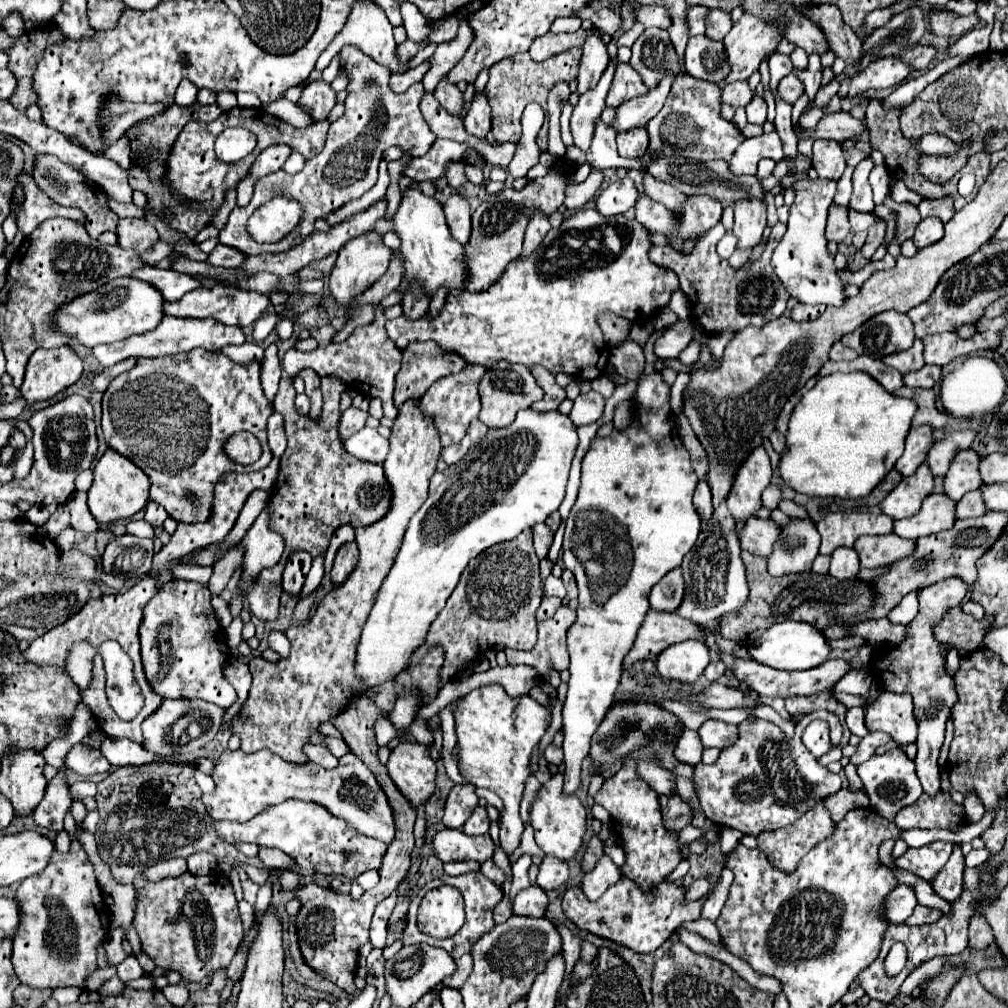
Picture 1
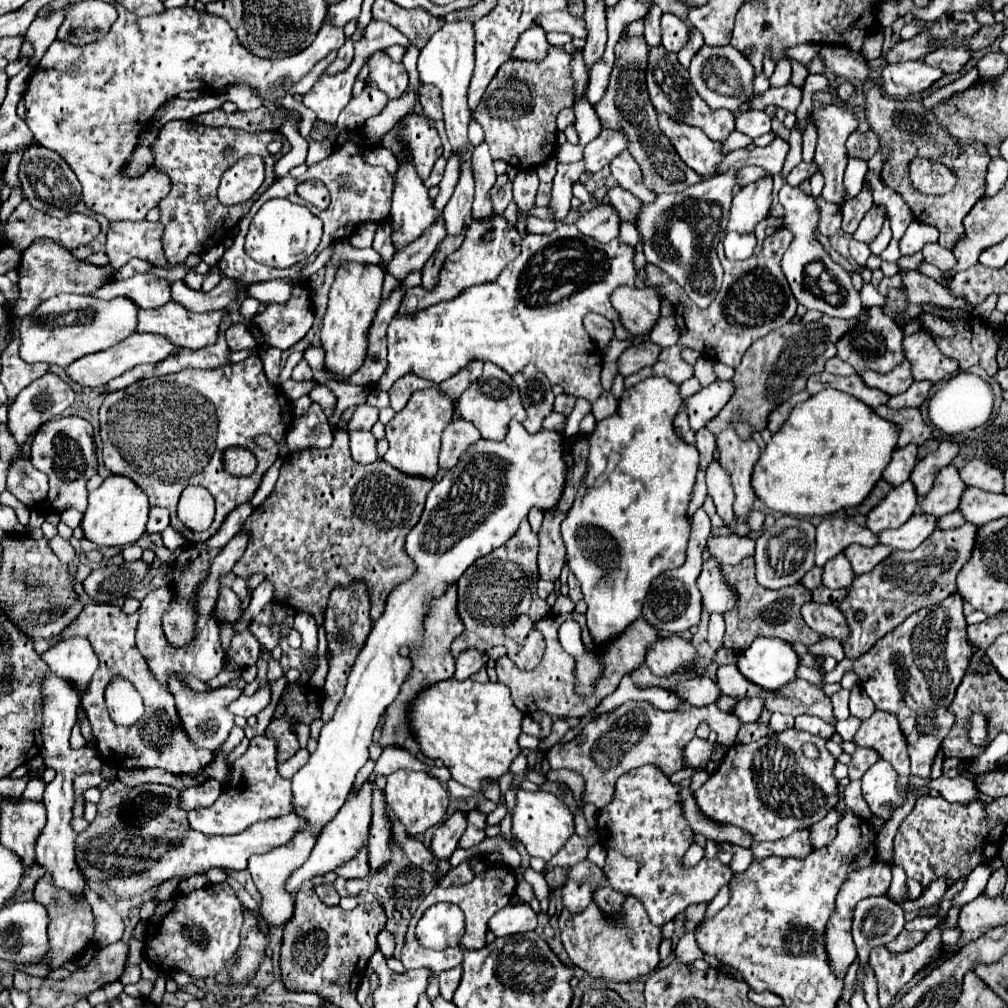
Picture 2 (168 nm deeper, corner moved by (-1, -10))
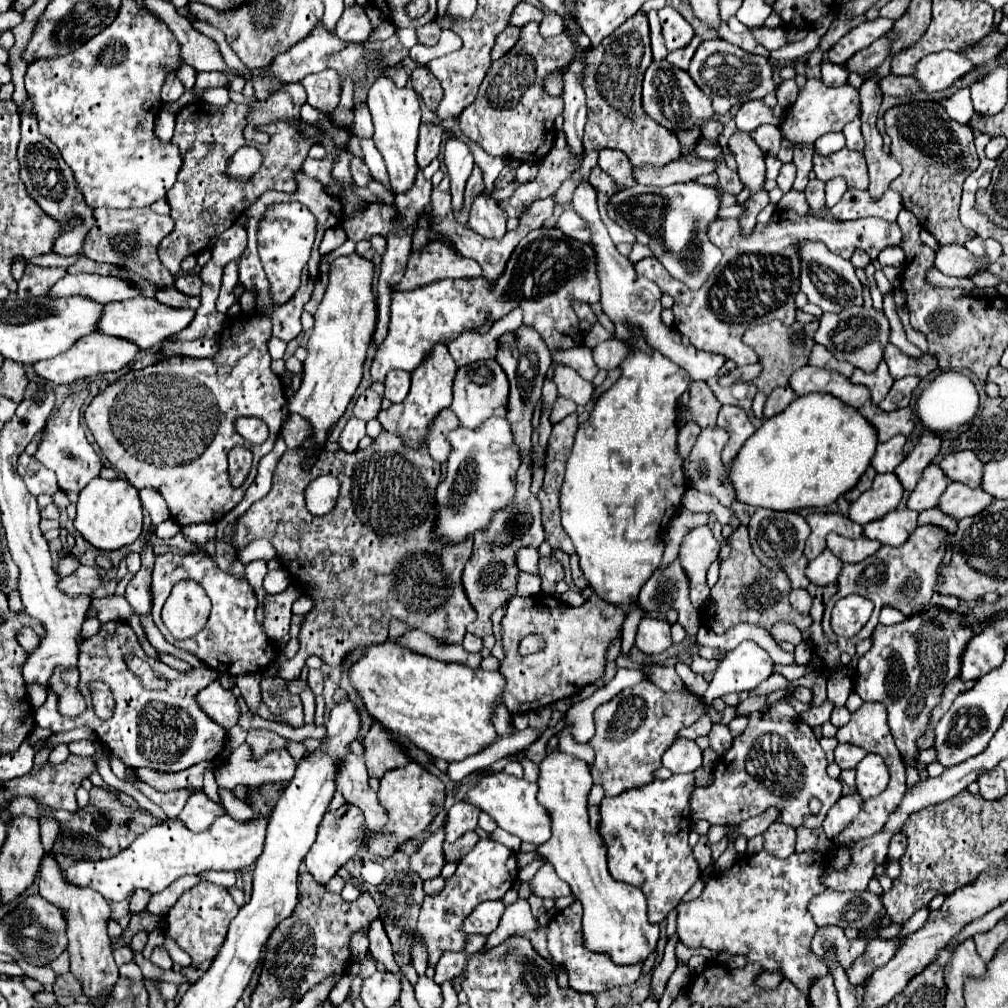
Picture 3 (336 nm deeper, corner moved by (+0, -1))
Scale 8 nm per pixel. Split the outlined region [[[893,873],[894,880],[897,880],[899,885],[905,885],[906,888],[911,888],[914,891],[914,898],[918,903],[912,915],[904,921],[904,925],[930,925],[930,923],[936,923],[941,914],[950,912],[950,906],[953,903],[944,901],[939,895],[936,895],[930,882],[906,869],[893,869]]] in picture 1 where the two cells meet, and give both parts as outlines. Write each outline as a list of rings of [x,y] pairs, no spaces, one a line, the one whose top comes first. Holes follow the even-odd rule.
[[[893,869],[894,880],[897,880],[899,885],[905,885],[906,888],[911,888],[914,891],[914,898],[916,898],[918,905],[924,905],[926,908],[937,909],[942,914],[950,912],[952,902],[944,901],[939,895],[933,891],[930,882],[918,877],[918,875],[911,873],[906,869]]]
[[[924,905],[915,906],[915,909],[911,916],[904,921],[904,925],[908,926],[921,926],[930,925],[930,923],[936,923],[941,917],[941,911],[937,909],[930,909],[924,907]]]

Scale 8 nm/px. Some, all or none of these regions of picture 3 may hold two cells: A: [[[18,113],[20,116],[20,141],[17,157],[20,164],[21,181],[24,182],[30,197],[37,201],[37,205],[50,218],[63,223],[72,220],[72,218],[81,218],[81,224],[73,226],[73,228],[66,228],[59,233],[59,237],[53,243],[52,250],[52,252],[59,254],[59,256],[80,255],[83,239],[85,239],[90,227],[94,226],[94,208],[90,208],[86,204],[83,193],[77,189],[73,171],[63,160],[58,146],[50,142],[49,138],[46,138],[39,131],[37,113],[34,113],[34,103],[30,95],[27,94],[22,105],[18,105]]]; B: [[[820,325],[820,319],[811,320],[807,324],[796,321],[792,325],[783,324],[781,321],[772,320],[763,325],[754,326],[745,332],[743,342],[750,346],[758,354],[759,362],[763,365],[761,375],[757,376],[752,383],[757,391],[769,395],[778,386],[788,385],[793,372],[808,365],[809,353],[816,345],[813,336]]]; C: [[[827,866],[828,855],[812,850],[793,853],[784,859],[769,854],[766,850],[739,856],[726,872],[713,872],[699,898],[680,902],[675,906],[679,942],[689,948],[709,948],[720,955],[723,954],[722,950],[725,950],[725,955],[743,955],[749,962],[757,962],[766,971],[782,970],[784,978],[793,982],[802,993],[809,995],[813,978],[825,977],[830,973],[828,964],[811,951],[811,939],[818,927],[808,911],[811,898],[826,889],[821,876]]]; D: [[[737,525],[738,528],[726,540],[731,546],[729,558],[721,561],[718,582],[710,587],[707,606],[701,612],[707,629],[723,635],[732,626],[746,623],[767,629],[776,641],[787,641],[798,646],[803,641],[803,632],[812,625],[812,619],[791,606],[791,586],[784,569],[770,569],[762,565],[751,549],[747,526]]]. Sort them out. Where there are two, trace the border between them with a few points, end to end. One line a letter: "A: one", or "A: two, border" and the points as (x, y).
A: one
B: one
C: one
D: two, border (770, 630), (776, 622), (781, 620), (784, 622), (789, 621), (802, 633)

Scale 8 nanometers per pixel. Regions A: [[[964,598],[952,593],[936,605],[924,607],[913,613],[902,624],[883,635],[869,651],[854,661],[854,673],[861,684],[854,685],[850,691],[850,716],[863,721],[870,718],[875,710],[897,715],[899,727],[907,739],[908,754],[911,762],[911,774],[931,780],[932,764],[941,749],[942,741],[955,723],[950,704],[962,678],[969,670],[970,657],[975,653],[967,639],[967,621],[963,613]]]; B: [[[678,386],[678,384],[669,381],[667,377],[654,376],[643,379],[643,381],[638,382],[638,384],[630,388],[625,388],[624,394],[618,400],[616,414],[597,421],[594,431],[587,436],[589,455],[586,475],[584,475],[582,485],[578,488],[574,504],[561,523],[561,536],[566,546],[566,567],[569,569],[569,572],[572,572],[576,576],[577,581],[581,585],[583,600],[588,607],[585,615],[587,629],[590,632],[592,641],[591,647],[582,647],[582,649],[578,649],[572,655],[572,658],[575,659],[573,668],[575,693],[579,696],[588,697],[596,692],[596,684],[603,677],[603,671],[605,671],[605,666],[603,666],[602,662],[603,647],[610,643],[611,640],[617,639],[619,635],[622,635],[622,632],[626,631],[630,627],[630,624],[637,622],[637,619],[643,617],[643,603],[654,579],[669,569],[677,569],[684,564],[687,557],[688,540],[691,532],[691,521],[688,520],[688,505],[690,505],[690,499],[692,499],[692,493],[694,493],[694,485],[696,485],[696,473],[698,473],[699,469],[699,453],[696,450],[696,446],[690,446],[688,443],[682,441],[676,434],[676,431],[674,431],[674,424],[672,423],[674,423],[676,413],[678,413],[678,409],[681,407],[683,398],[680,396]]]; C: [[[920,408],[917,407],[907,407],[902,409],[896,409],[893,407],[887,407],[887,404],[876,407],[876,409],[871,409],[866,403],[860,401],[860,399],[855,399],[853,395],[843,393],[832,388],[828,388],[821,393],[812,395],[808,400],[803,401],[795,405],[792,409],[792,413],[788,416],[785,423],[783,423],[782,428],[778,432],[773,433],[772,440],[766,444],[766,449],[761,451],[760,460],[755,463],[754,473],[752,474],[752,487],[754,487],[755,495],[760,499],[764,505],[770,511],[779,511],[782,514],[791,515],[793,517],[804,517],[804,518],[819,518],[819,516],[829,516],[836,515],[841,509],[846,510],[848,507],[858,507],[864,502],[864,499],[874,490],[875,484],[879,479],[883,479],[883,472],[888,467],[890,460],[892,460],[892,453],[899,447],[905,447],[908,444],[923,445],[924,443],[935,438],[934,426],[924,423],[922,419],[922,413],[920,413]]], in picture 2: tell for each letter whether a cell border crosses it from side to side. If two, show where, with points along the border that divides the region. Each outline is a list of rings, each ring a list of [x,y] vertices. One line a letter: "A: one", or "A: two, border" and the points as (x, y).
A: two, border (861, 684), (860, 686), (876, 709)
B: one
C: two, border (872, 410), (884, 418), (893, 421), (899, 428), (897, 447)

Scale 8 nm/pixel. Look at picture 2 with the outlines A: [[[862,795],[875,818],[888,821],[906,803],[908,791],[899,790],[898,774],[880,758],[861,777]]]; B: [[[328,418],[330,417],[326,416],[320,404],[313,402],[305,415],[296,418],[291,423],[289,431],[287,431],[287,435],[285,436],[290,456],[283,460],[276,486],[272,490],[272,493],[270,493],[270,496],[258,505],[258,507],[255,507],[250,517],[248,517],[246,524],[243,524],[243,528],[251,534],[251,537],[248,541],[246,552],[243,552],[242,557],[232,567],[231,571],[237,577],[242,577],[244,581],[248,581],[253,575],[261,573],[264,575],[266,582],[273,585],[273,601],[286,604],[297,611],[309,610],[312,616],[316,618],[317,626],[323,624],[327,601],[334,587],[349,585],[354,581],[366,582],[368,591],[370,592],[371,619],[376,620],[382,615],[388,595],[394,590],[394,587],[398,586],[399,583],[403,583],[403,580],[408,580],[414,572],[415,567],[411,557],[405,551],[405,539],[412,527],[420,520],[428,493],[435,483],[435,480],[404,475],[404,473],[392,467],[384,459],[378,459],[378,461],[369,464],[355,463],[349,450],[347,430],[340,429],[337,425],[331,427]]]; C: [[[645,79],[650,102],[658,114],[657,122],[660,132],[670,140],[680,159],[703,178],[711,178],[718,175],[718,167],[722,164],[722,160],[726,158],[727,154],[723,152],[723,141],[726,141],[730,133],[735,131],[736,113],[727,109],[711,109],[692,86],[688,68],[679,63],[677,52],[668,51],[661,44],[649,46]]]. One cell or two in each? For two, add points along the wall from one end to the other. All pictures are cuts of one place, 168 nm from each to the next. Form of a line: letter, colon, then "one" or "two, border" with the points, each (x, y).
A: one
B: two, border (333, 427), (332, 441), (327, 447), (318, 448), (310, 446), (293, 450), (290, 453)
C: two, border (658, 114), (667, 113), (676, 119), (697, 126), (713, 140), (722, 142)

